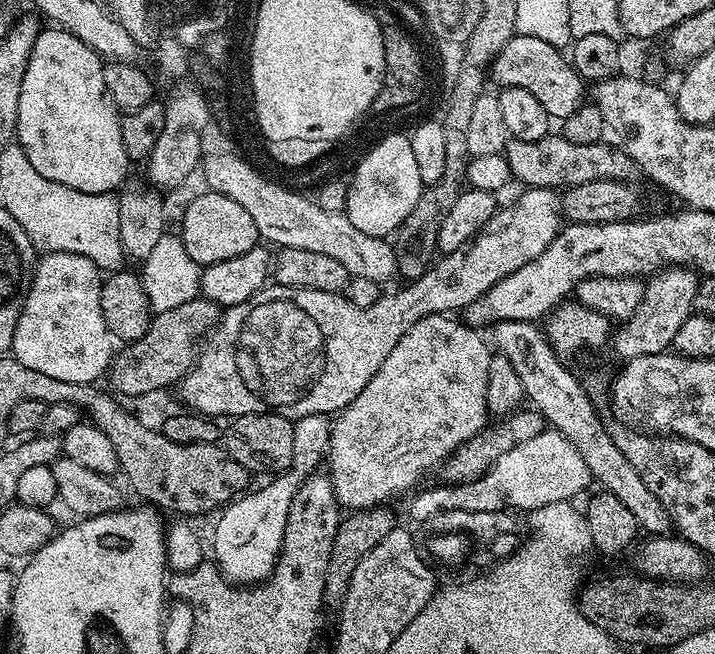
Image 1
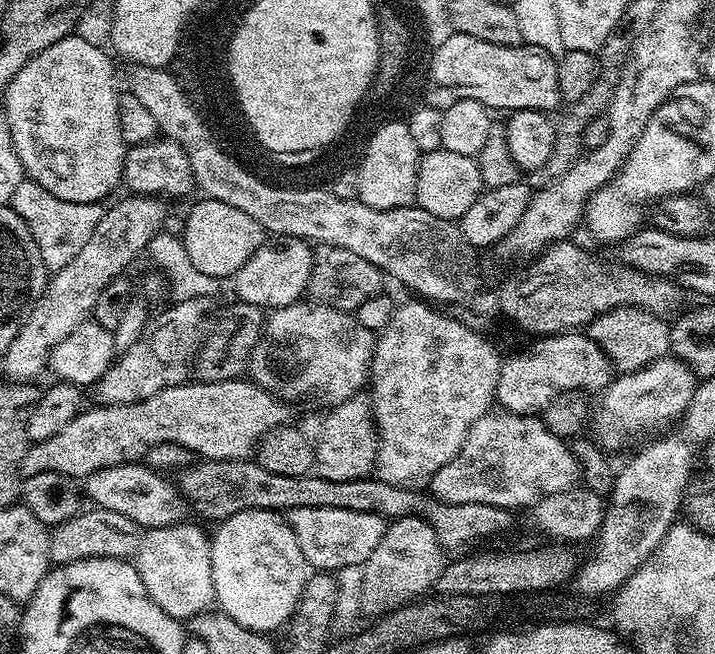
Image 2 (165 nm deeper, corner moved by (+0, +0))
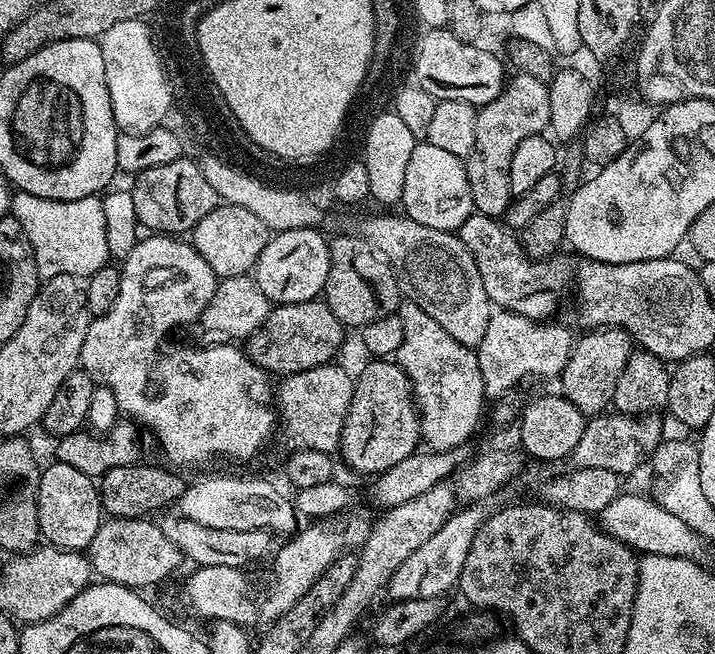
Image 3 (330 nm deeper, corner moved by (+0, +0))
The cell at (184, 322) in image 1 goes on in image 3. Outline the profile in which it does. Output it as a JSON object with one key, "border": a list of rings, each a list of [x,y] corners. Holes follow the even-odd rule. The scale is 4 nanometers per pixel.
{"border":[[[323,299],[277,304],[269,311],[266,322],[262,322],[256,333],[248,337],[246,351],[263,372],[283,378],[314,366],[333,363],[344,344],[344,335],[343,322],[334,318],[330,306]]]}

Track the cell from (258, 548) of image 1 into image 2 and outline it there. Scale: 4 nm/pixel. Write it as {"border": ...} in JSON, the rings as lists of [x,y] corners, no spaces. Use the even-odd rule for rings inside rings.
{"border":[[[251,508],[221,521],[217,528],[216,534],[211,537],[210,548],[212,584],[219,609],[252,632],[270,634],[272,630],[281,629],[291,619],[310,575],[305,556],[285,515]]]}

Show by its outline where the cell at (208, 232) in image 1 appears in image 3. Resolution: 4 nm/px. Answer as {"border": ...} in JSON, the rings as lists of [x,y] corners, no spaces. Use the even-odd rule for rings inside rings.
{"border":[[[221,202],[206,214],[206,218],[202,218],[202,222],[198,222],[198,226],[192,228],[190,243],[202,258],[206,258],[216,277],[246,276],[255,269],[258,254],[262,254],[269,235],[268,226],[257,215],[250,214],[241,206]]]}

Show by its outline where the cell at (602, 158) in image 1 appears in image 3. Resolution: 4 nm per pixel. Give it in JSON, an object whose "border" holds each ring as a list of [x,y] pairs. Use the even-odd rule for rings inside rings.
{"border":[[[517,71],[507,77],[494,102],[479,105],[474,122],[474,150],[464,160],[466,178],[470,178],[472,207],[482,215],[500,218],[514,197],[510,190],[510,158],[522,138],[539,136],[548,123],[547,83]]]}

